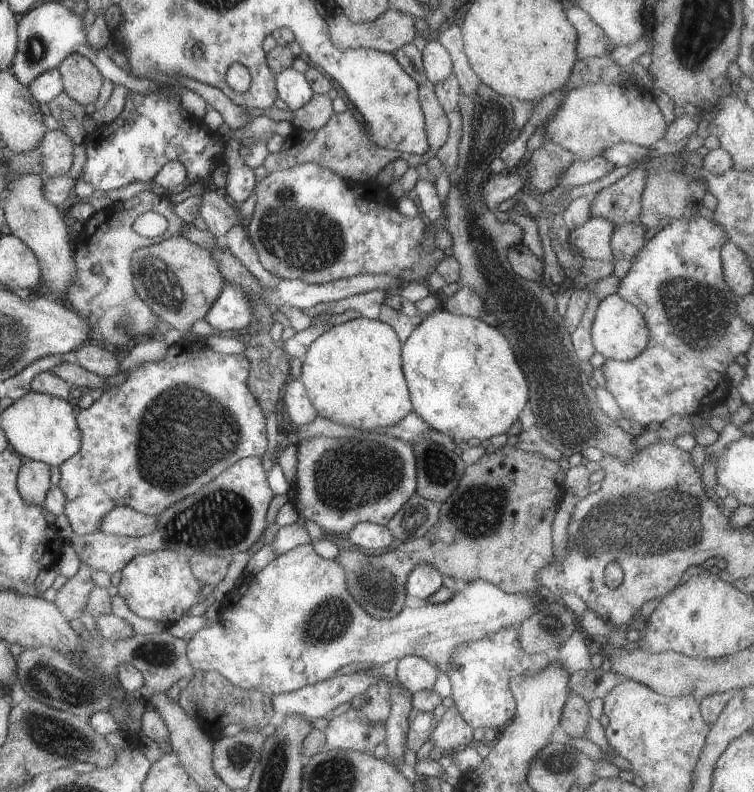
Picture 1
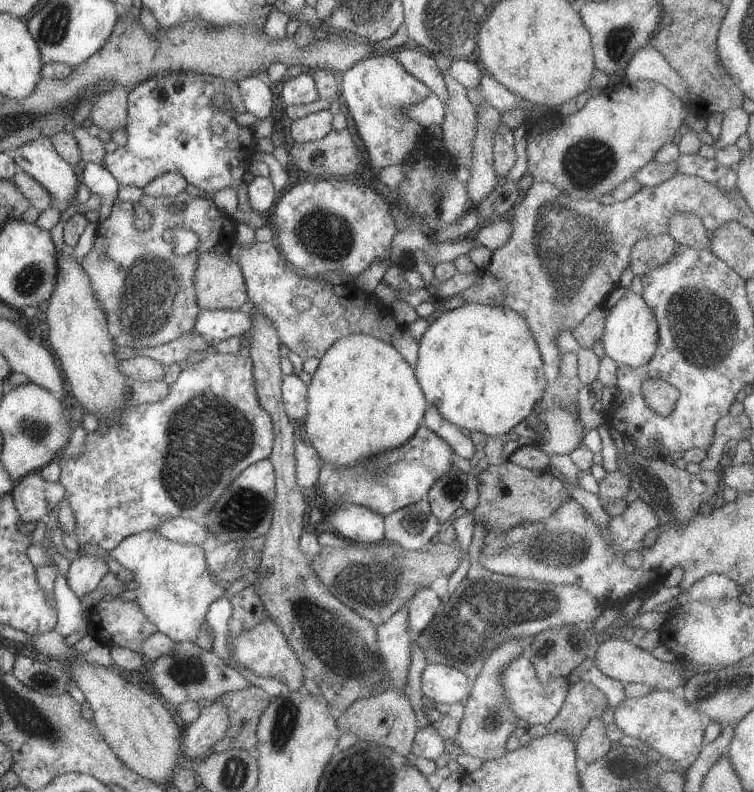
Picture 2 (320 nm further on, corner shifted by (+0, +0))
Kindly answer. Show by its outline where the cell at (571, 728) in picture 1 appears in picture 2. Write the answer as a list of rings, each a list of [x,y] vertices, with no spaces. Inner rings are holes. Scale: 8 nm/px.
[[[592,718],[588,726],[582,730],[580,738],[575,742],[576,764],[579,769],[582,766],[594,762],[596,758],[606,756],[611,750],[611,741],[606,732],[605,725],[598,718]]]

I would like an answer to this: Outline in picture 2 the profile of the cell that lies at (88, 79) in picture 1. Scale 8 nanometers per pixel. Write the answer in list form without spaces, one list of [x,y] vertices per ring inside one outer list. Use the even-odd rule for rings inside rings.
[[[116,84],[111,90],[100,92],[98,100],[92,102],[89,120],[108,136],[112,130],[125,129],[128,119],[128,94],[124,86]]]

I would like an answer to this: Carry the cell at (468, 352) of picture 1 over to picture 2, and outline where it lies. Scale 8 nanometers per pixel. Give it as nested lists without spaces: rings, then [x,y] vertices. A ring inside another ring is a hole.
[[[466,303],[462,308],[454,308],[454,310],[446,311],[437,320],[428,326],[428,330],[422,334],[422,338],[418,342],[418,360],[414,372],[420,384],[420,388],[429,402],[431,407],[438,410],[438,414],[448,420],[448,423],[465,428],[470,432],[483,433],[487,437],[503,437],[514,428],[522,428],[522,423],[527,420],[539,403],[546,397],[545,387],[547,379],[544,375],[543,362],[541,360],[536,340],[526,324],[526,320],[522,320],[522,316],[518,316],[518,312],[512,312],[510,308],[502,308],[502,306],[488,306],[484,304]]]

